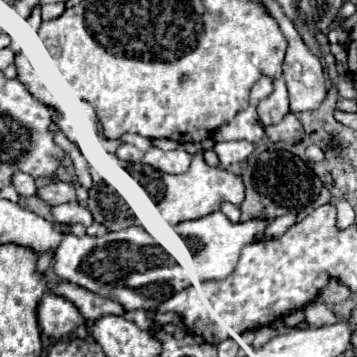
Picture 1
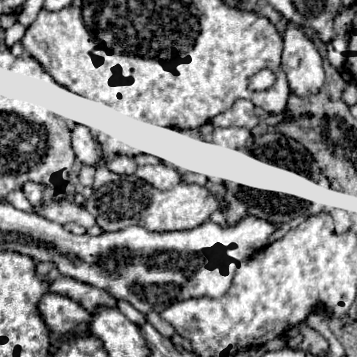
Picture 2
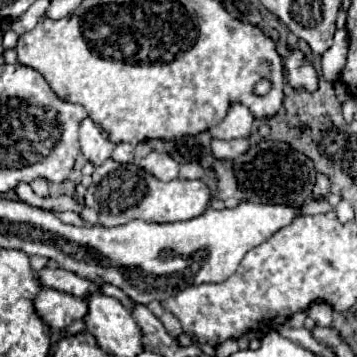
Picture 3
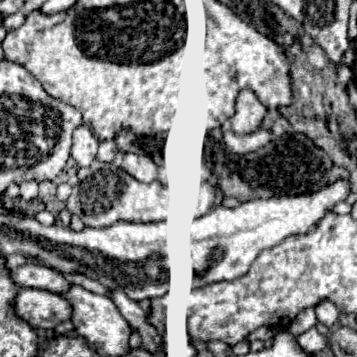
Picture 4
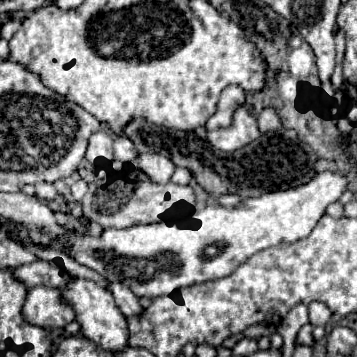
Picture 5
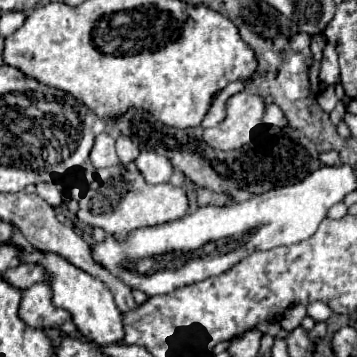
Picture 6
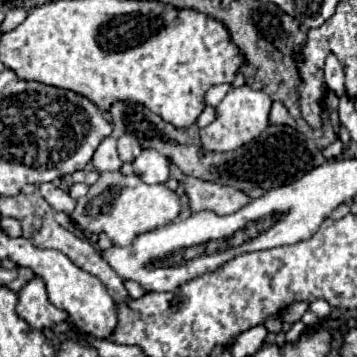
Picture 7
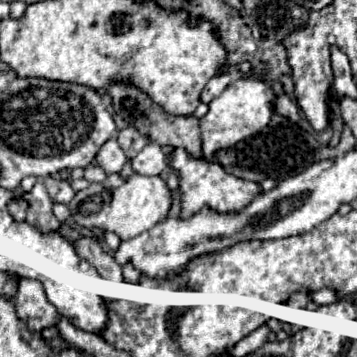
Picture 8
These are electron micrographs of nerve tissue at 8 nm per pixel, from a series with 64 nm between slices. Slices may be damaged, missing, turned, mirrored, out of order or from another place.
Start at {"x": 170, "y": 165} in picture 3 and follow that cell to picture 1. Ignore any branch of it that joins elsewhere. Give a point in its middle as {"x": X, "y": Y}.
{"x": 172, "y": 162}

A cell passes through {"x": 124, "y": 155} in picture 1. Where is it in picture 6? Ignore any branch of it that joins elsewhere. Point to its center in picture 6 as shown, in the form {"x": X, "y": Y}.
{"x": 127, "y": 151}

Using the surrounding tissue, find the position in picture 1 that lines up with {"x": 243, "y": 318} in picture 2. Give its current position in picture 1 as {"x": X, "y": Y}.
{"x": 249, "y": 300}

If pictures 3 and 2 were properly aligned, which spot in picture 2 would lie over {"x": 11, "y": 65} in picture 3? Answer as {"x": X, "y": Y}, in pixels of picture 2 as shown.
{"x": 14, "y": 52}

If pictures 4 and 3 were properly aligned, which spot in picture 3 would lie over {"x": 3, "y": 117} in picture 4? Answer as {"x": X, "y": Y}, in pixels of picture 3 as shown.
{"x": 7, "y": 117}

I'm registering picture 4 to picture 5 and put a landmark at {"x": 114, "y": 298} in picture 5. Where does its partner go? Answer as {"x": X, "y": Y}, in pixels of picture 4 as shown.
{"x": 107, "y": 298}

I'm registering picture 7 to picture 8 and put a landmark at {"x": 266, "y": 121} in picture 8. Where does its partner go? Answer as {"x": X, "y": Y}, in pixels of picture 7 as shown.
{"x": 264, "y": 128}

